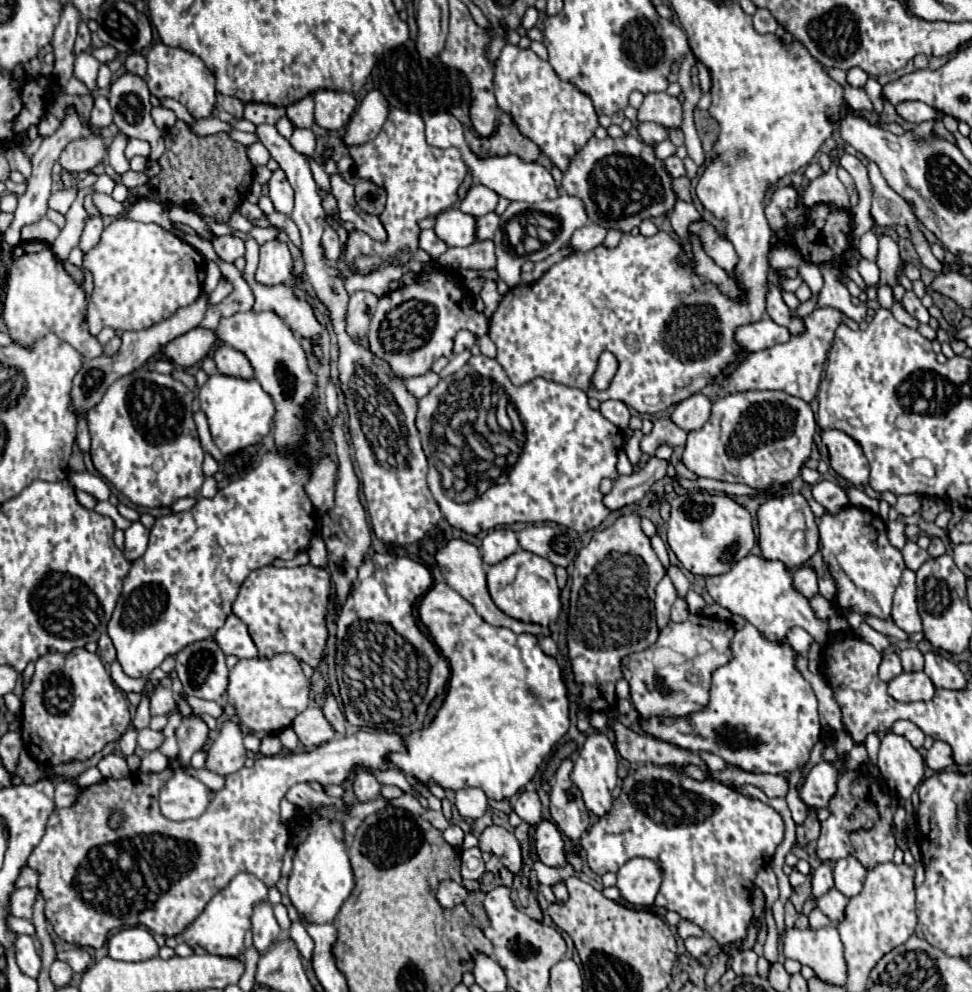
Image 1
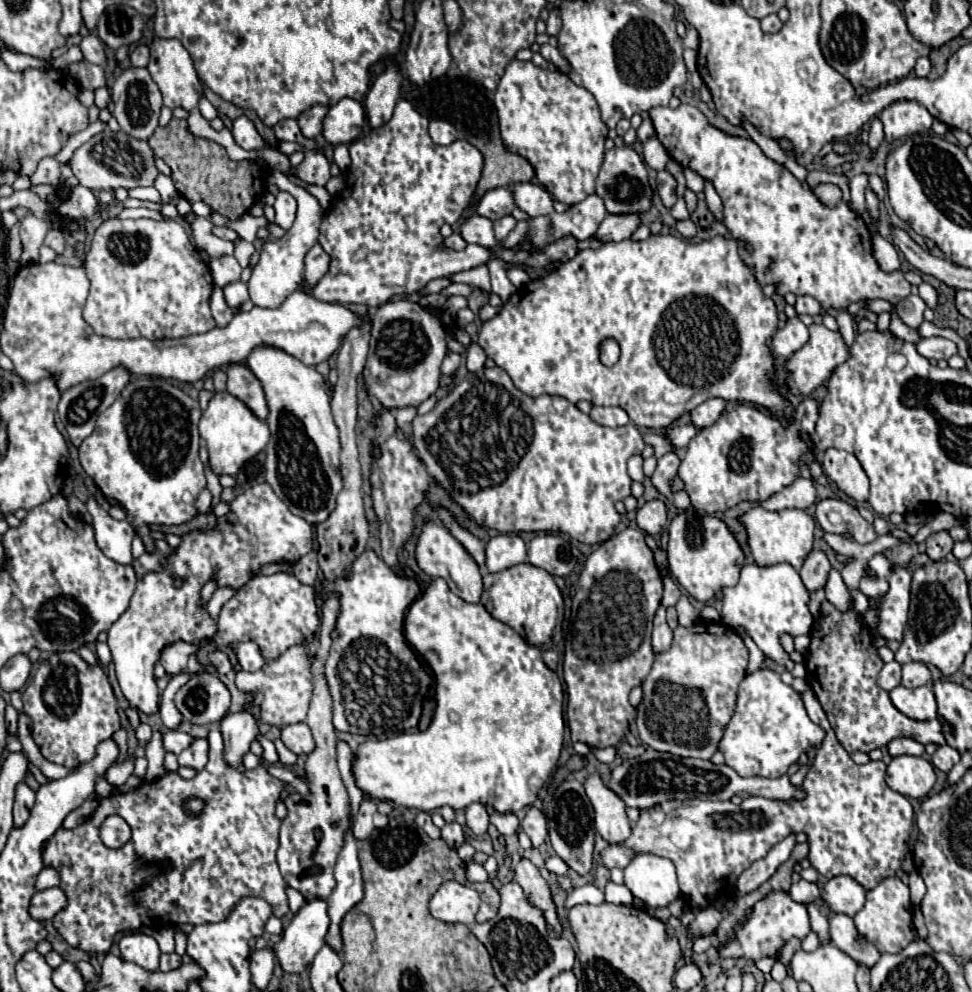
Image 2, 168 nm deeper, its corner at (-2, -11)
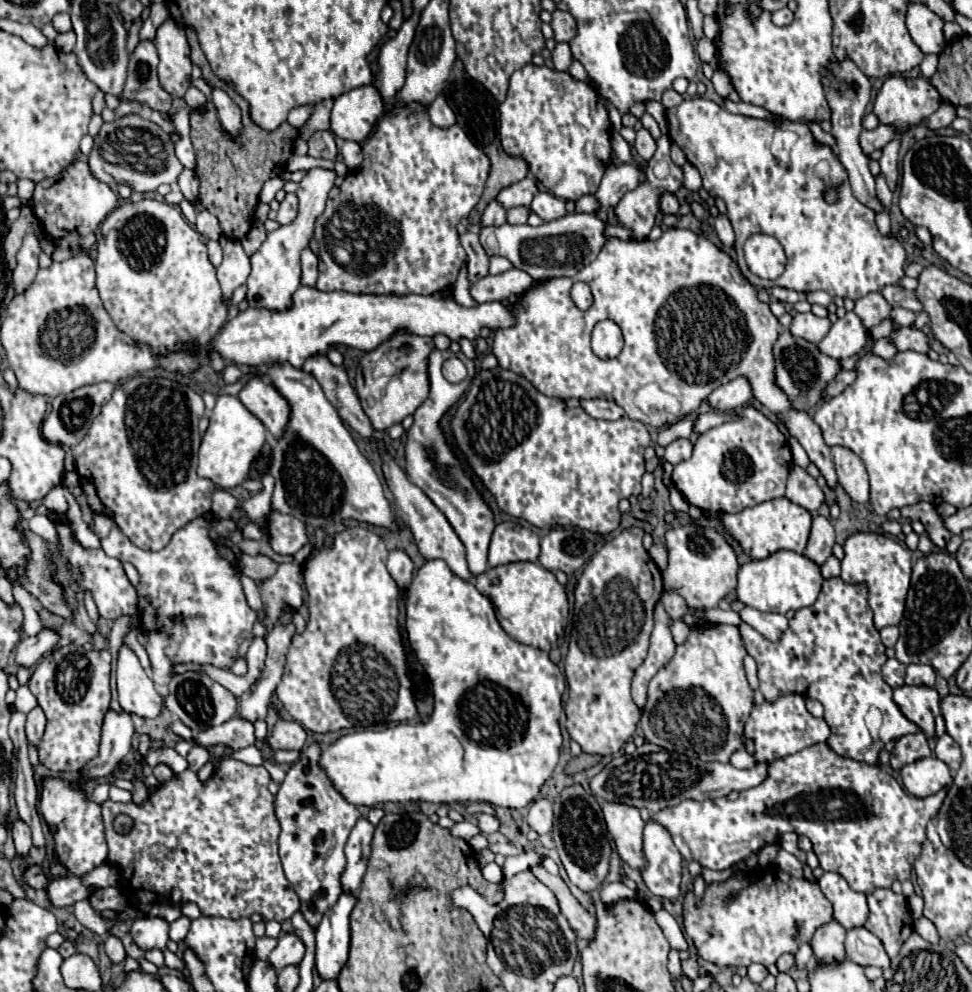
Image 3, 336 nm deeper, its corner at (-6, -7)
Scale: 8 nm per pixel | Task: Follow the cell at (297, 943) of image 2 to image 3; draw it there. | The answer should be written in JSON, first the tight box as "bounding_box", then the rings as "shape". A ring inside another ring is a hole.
{"bounding_box":[269,934,305,970],"shape":[[[285,934],[283,938],[279,938],[275,950],[271,952],[269,964],[275,970],[283,970],[289,964],[299,966],[301,964],[301,958],[303,958],[303,952],[305,952],[303,942],[295,934]]]}

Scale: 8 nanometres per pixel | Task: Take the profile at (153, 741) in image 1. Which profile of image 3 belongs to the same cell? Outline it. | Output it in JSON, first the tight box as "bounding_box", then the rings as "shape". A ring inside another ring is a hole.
{"bounding_box":[197,718,255,750],"shape":[[[231,718],[229,722],[221,726],[213,726],[211,730],[199,732],[197,734],[199,746],[211,746],[211,744],[225,744],[231,750],[241,750],[251,744],[255,744],[255,734],[253,734],[253,724],[247,722],[245,718]]]}

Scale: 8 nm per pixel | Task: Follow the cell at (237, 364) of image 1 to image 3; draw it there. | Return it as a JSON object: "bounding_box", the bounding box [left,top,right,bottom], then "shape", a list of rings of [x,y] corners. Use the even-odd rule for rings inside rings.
{"bounding_box":[239,378,291,440],"shape":[[[253,378],[239,394],[239,400],[243,406],[255,414],[263,426],[279,440],[283,436],[283,430],[287,428],[287,418],[291,414],[291,408],[287,400],[275,390],[273,384],[263,382],[261,378]]]}

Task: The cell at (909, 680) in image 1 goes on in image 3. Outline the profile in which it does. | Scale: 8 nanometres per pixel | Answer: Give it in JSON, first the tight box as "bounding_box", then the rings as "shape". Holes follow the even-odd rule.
{"bounding_box":[895,686,939,738],"shape":[[[901,686],[895,690],[895,702],[927,738],[935,736],[935,716],[939,714],[939,694],[935,688]]]}

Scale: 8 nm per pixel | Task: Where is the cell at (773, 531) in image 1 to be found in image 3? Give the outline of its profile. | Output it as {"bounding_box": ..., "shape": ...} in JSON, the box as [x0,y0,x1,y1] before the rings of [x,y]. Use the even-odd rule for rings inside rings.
{"bounding_box":[721,498,811,560],"shape":[[[787,498],[761,502],[759,506],[751,506],[739,514],[721,514],[721,522],[725,530],[741,544],[743,552],[755,560],[767,558],[777,550],[793,550],[803,554],[811,530],[811,514]]]}

